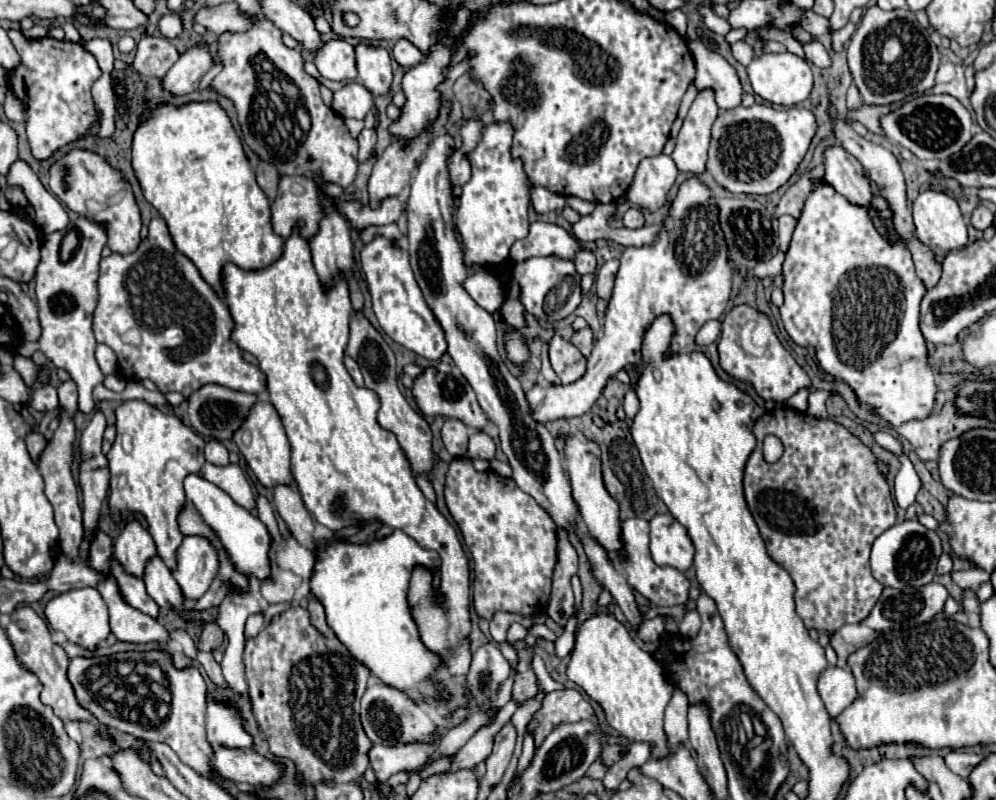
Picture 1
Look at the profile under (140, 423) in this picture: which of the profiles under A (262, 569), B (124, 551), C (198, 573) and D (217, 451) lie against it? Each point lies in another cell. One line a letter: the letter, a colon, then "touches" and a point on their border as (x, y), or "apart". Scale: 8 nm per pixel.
A: touches (183, 485)
B: touches (146, 529)
C: touches (175, 553)
D: touches (204, 450)

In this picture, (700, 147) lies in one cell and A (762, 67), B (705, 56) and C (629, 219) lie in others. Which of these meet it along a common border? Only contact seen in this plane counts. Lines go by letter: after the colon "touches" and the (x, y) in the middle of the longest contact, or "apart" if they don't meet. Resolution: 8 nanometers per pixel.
A: apart
B: touches (714, 95)
C: apart

